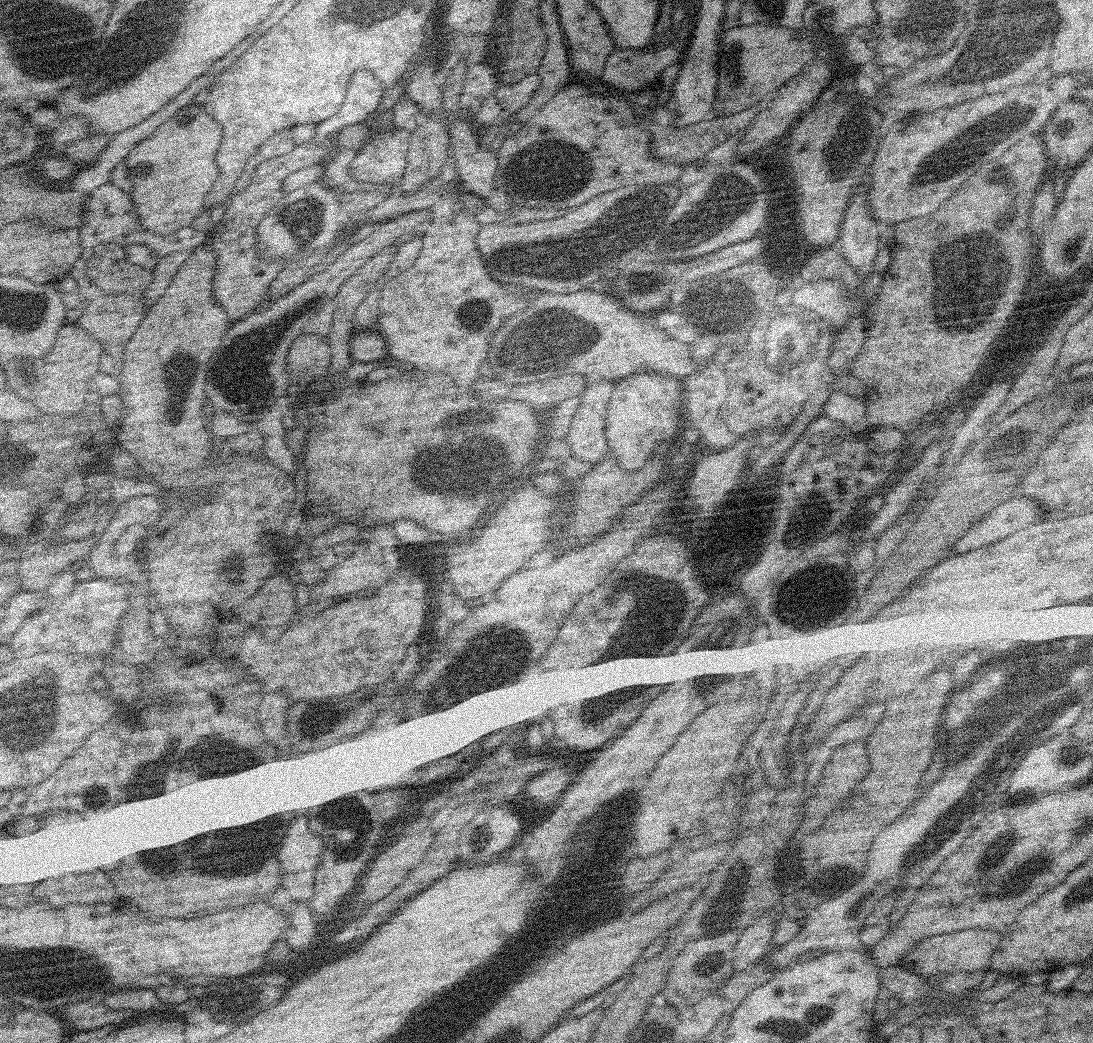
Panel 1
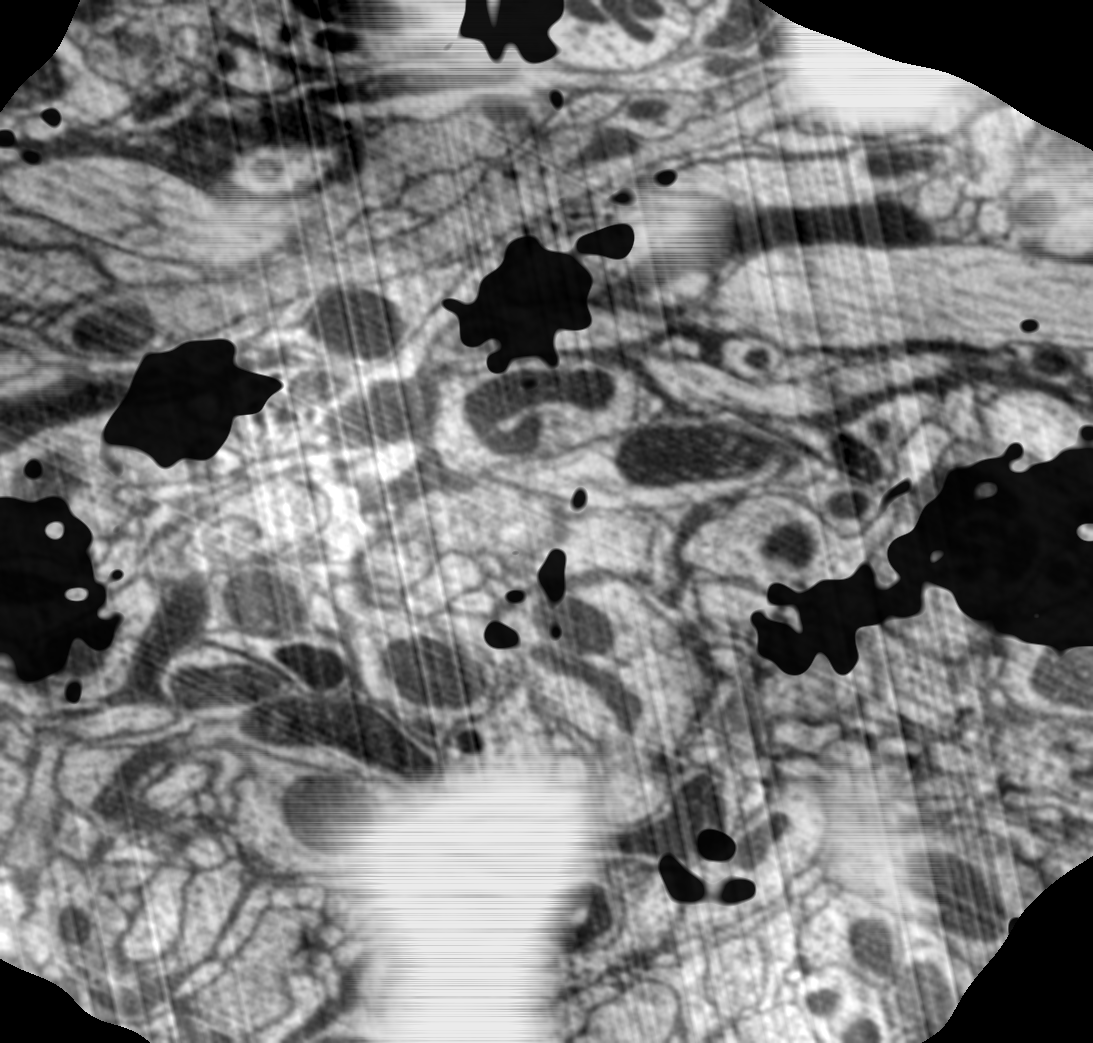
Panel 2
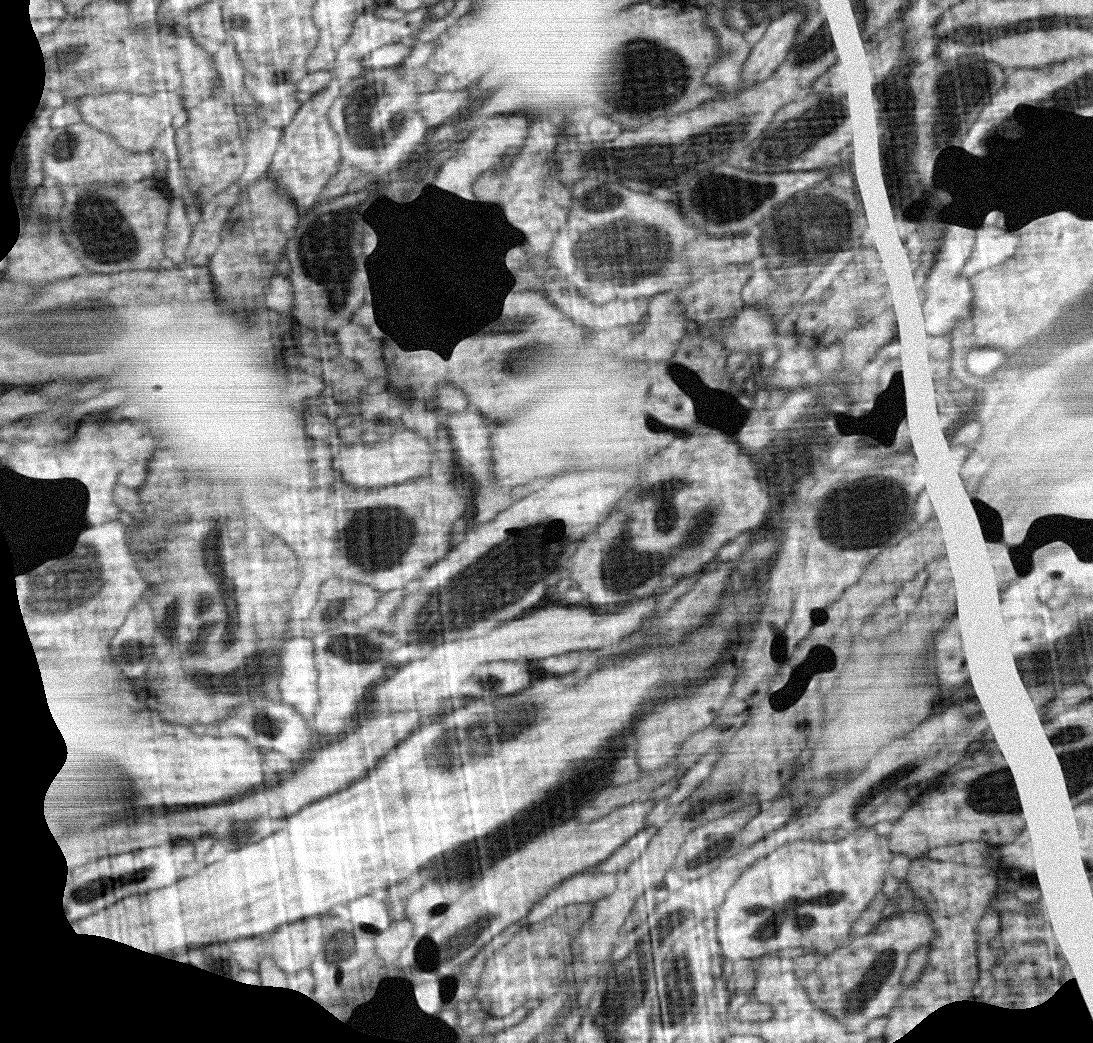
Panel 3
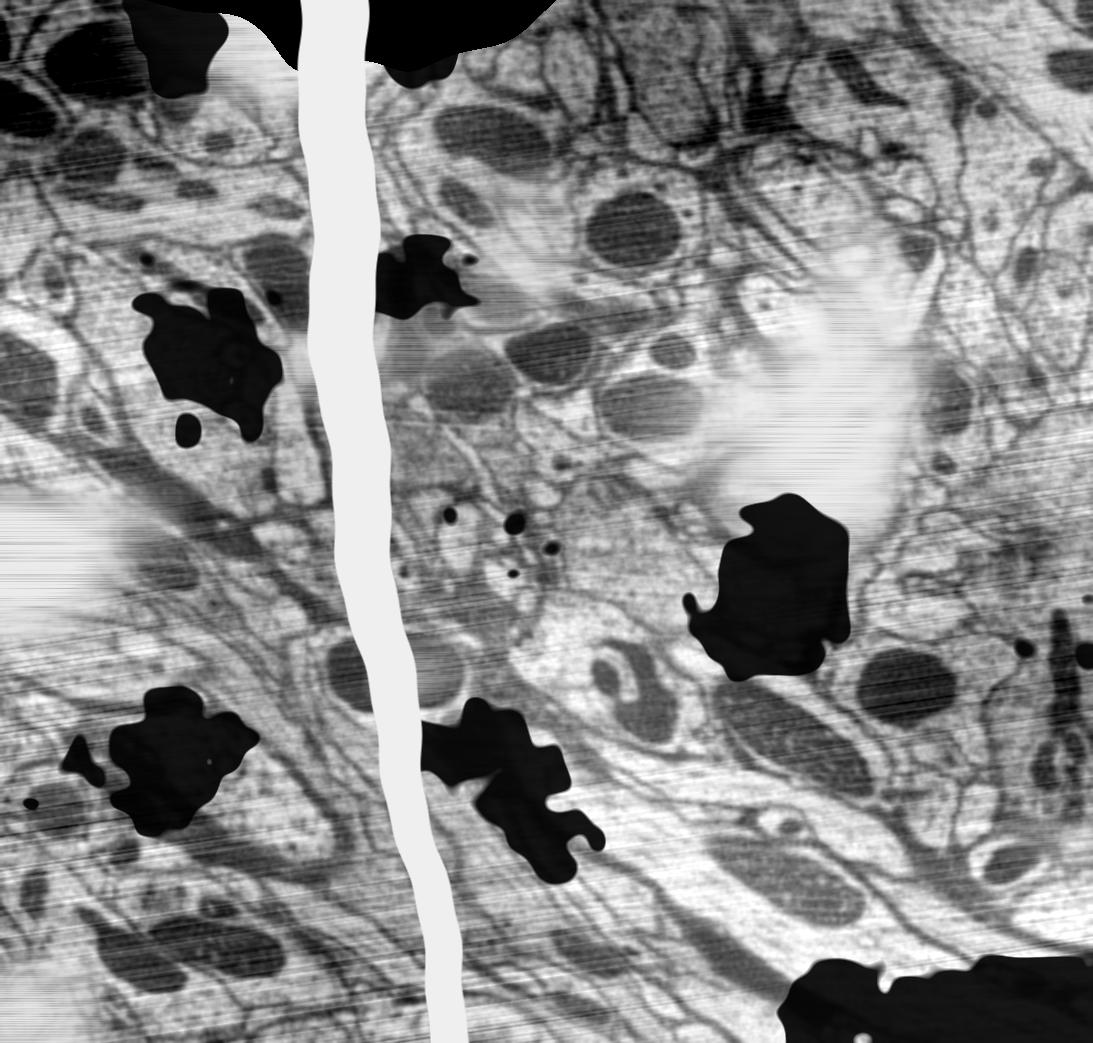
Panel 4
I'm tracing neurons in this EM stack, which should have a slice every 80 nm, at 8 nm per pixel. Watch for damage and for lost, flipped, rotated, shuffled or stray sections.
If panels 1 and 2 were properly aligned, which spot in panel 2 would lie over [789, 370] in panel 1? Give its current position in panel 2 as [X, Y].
[246, 514]

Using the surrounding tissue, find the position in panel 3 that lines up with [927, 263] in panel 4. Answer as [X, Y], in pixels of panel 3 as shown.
[343, 114]

